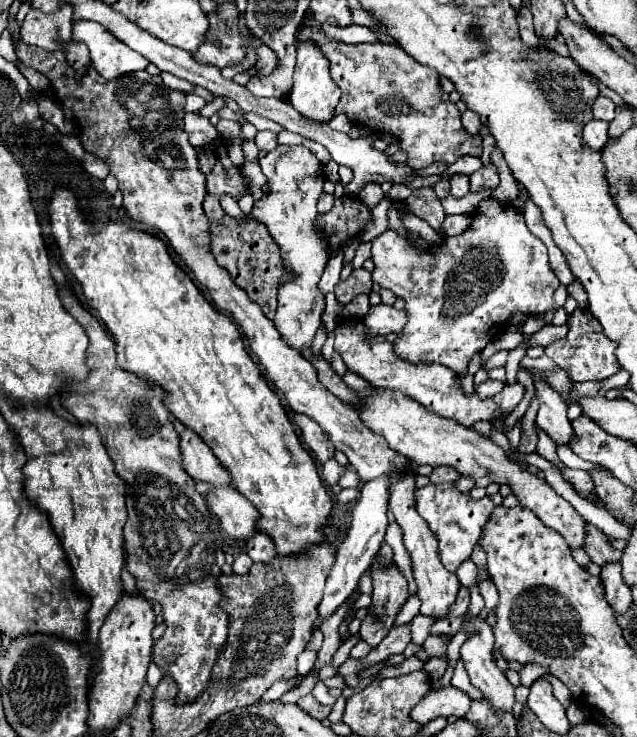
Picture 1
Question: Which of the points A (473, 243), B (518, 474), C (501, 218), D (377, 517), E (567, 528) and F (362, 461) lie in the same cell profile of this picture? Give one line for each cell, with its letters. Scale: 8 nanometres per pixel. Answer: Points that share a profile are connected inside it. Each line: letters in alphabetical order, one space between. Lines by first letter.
A C
B E
D
F

